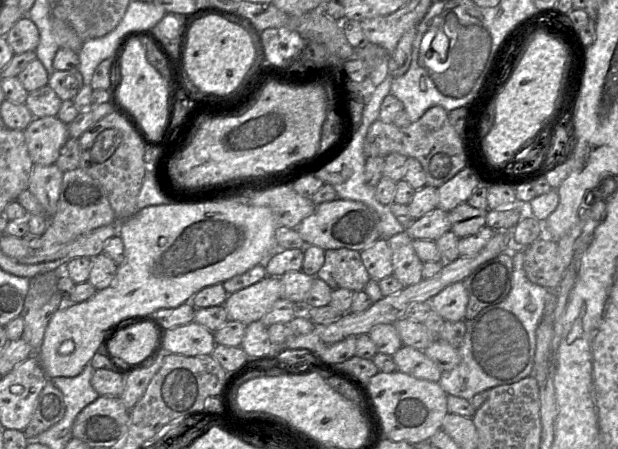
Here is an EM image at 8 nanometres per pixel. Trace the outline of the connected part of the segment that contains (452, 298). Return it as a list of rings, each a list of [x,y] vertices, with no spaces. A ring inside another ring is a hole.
[[[463,282],[453,283],[430,300],[430,306],[445,321],[465,320],[468,293]]]

